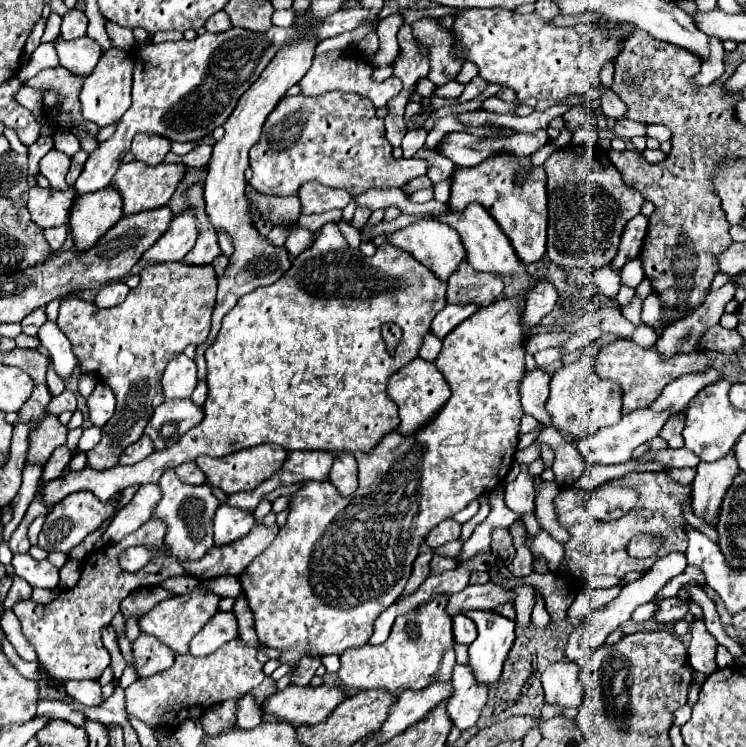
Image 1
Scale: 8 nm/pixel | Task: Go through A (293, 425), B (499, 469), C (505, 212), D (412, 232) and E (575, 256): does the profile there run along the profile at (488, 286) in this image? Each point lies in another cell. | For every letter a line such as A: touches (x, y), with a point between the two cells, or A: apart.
A: touches (446, 291)
B: touches (490, 303)
C: apart
D: touches (456, 269)
E: apart

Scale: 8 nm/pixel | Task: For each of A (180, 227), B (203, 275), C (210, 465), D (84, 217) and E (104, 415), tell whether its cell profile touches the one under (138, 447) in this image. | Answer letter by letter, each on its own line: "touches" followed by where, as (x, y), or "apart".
A: apart
B: touches (126, 447)
C: apart
D: apart
E: apart

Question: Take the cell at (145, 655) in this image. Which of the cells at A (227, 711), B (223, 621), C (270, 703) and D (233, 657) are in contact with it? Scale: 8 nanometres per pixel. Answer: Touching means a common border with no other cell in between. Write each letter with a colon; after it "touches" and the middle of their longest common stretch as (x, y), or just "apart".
A: apart
B: apart
C: apart
D: touches (160, 671)

